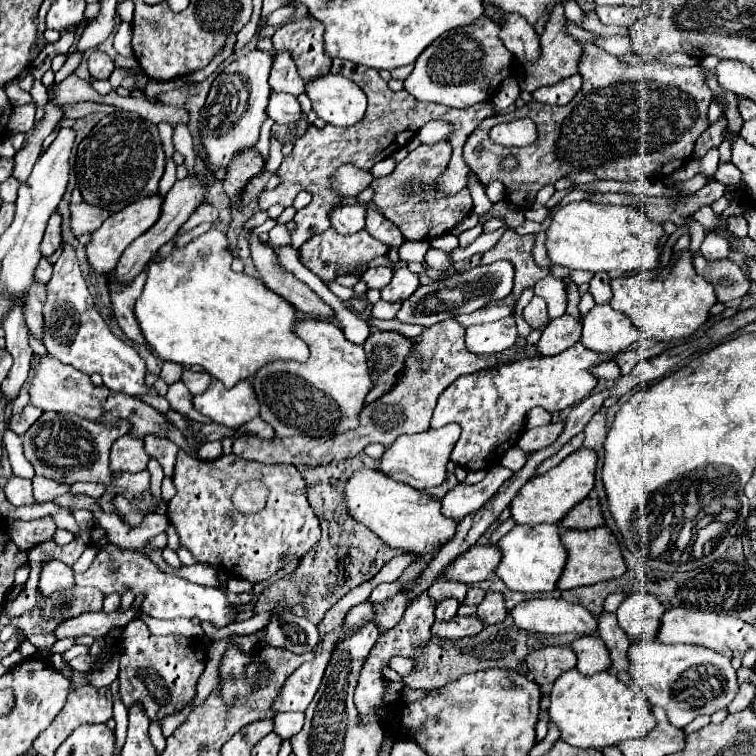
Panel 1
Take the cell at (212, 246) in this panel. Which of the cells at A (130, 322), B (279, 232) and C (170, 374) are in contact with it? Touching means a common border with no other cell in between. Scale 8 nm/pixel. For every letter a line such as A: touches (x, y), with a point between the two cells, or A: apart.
A: touches (133, 309)
B: apart
C: touches (174, 362)

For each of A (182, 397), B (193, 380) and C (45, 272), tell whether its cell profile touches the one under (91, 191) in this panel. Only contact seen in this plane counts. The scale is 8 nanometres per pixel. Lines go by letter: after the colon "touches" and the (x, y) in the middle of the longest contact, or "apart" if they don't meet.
A: apart
B: apart
C: apart

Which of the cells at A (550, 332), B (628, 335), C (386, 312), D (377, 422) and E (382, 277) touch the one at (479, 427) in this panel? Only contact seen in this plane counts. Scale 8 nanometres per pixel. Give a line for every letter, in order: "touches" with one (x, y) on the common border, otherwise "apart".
A: touches (560, 352)
B: touches (594, 350)
C: apart
D: touches (456, 380)
E: apart

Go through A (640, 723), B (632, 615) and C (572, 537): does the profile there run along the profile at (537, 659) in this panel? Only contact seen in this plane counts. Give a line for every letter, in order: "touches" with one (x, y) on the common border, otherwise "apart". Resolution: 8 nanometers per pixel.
A: touches (558, 676)
B: apart
C: apart

